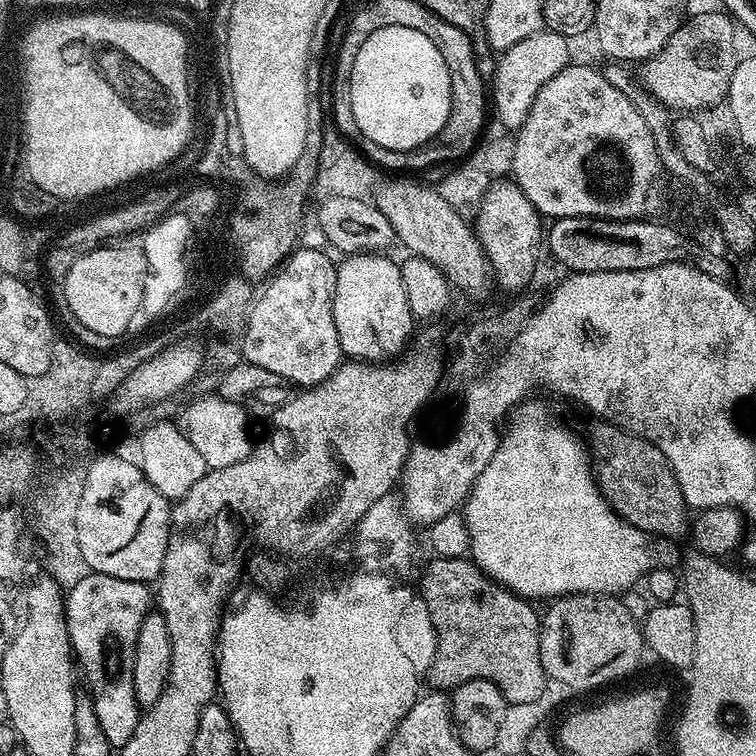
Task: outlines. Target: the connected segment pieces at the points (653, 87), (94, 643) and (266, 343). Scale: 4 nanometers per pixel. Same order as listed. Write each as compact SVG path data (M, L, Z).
M722 10L685 19L662 51L643 61L642 70L638 72L641 87L674 112L700 112L702 108L721 105L740 59L736 30L732 16Z
M89 571L82 579L67 589L64 602L64 618L68 623L68 640L72 643L72 655L78 661L78 668L84 671L84 680L88 683L90 701L98 723L106 734L106 740L113 749L119 750L123 744L130 742L130 734L134 734L134 726L138 726L140 703L134 698L134 646L138 638L138 630L142 619L142 611L136 603L140 600L139 587L131 580L115 580L101 572Z
M297 247L284 260L282 267L259 289L248 312L247 327L242 333L243 359L254 366L262 366L274 374L282 374L289 385L301 389L312 388L330 378L342 363L340 339L332 317L332 295L336 293L337 265L319 248Z

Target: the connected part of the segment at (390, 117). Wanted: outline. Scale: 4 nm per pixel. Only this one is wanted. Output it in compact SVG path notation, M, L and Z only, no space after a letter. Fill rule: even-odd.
M386 26L386 30L370 34L362 50L358 50L358 58L354 58L354 66L347 76L346 93L358 129L366 138L385 147L388 153L407 154L412 148L420 148L434 139L442 126L446 126L446 118L450 114L450 74L434 42L419 30L410 30L407 26Z

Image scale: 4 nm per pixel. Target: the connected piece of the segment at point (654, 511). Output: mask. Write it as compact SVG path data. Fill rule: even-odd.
M596 422L586 435L586 440L590 445L591 462L596 483L600 486L600 495L618 515L638 530L656 538L680 536L684 531L685 535L689 531L689 521L687 524L684 519L690 515L690 509L670 462L666 462L666 454L662 454L658 446L607 422Z

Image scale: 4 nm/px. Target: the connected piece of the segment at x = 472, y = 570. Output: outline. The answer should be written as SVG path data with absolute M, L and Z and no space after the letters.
M436 556L424 568L418 583L420 597L432 609L432 624L436 627L436 657L432 659L430 680L437 689L451 690L466 682L494 682L502 690L509 705L532 704L544 692L546 677L540 657L541 617L525 597L504 588L477 566L476 561L463 556Z

